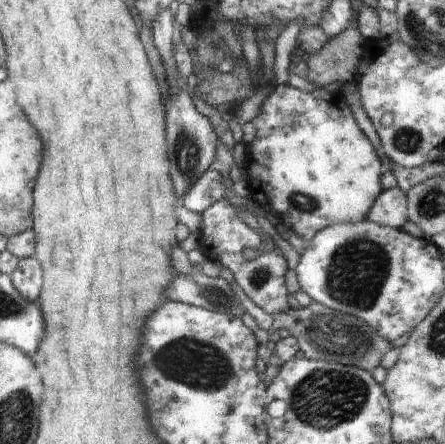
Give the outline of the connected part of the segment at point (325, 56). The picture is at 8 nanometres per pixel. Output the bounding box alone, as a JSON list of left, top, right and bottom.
[306,23,364,87]

